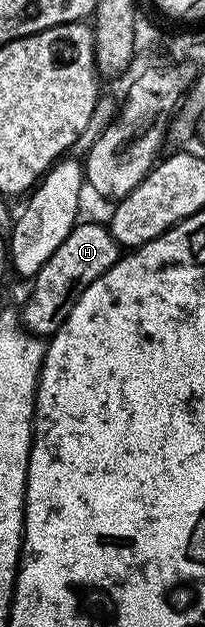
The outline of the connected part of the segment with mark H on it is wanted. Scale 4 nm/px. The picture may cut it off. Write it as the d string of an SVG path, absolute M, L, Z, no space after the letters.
M84 220L75 224L63 243L55 248L55 253L32 278L33 290L30 291L25 306L20 306L19 309L22 326L35 337L52 338L67 319L71 307L75 307L81 292L91 283L95 283L95 279L104 275L117 260L117 240L104 224L96 225L93 221Z

